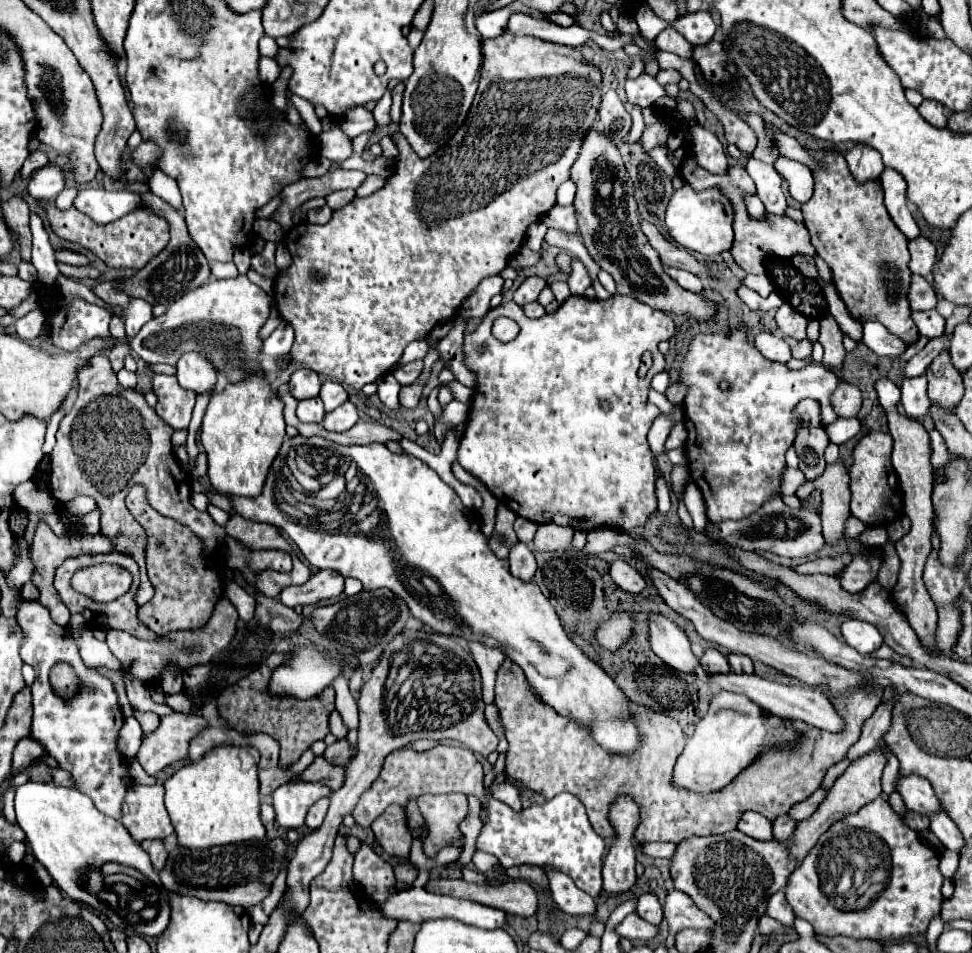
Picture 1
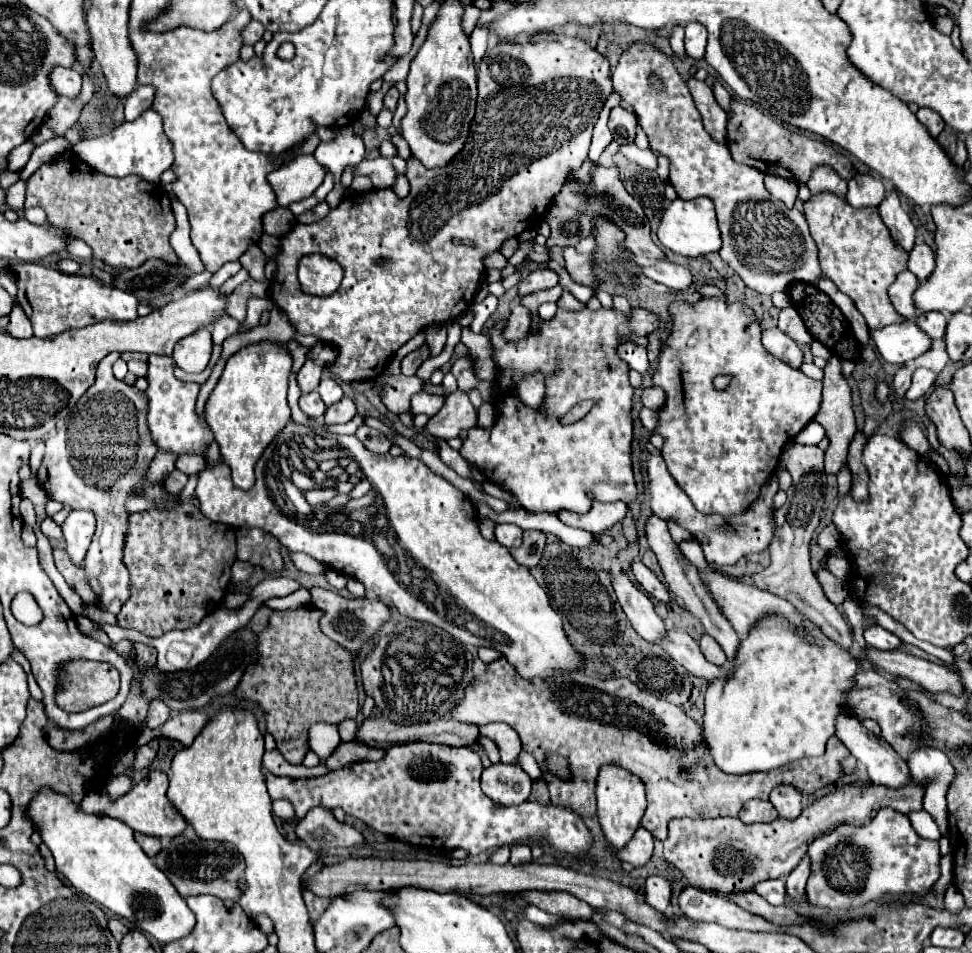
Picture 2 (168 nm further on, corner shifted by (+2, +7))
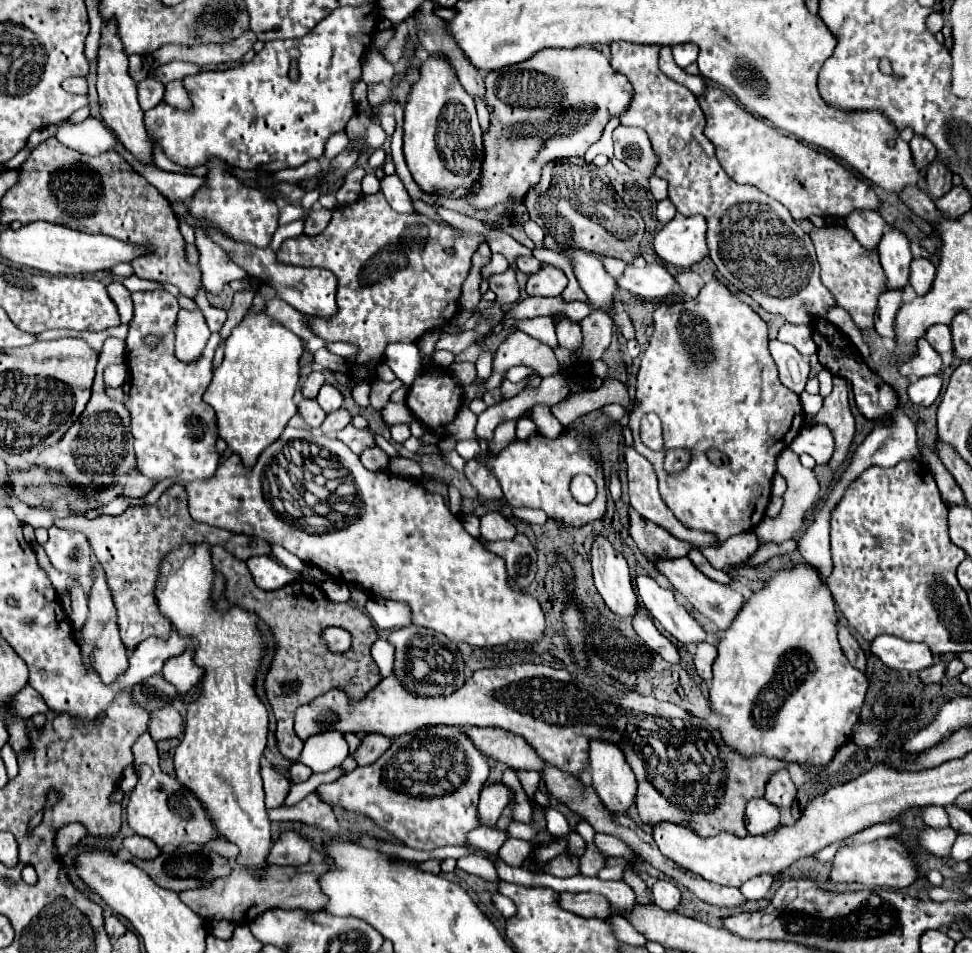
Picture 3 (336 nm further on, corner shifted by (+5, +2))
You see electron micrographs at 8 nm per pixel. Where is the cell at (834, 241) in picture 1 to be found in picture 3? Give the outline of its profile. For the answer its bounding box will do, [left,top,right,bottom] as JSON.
[810,227,884,329]

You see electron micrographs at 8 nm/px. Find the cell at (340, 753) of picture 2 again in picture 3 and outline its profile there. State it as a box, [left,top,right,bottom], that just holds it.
[354,733,390,765]

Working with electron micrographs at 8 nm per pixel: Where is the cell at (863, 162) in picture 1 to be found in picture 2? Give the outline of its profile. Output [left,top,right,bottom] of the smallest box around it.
[847,172,885,208]

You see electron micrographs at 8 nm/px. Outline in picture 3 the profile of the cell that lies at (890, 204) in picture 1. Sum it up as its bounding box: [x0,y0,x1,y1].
[878,229,910,291]

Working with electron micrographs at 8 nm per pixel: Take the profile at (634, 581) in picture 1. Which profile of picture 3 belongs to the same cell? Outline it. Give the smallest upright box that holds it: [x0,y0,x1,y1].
[636,575,706,645]

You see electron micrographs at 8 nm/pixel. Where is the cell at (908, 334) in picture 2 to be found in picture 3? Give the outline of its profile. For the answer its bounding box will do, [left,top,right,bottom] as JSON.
[898,339,942,379]

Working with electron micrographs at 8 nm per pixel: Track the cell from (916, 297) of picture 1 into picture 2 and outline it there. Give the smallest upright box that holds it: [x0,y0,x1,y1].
[889,270,919,318]

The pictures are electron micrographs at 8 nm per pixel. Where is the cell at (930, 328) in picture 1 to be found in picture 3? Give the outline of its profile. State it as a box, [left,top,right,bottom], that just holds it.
[926,325,952,353]

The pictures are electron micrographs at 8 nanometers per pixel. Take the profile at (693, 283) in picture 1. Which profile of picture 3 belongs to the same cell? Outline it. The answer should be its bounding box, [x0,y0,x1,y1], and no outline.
[618,263,678,299]

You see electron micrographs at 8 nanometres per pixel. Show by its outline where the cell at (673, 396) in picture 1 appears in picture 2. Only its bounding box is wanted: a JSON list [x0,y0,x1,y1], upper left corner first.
[643,388,665,410]

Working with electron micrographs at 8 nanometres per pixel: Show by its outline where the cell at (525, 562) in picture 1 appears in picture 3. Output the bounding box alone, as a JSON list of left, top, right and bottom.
[480,511,516,541]

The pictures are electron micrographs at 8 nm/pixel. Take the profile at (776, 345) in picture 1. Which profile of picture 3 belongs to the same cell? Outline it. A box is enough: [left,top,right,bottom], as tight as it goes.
[770,339,810,395]

